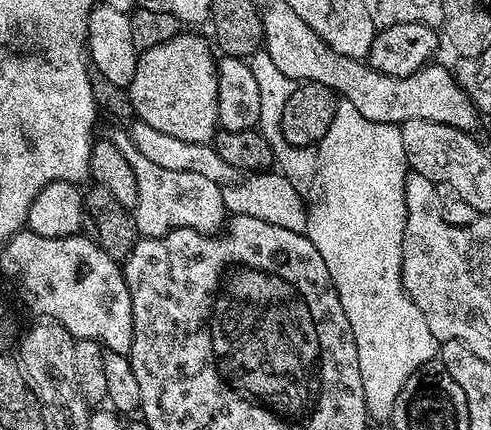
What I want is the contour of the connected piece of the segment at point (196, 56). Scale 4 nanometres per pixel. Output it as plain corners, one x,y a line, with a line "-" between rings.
180,32
160,46
143,49
138,55
136,74
127,88
127,96
135,117
162,134
186,142
207,144
217,133
217,61
200,36

